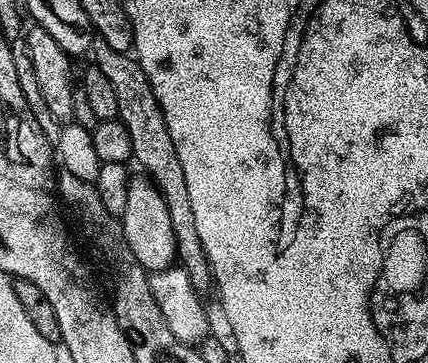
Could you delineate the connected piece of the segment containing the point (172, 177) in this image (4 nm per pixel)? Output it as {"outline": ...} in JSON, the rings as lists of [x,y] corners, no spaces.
{"outline":[[[95,38],[92,44],[93,55],[93,66],[101,69],[104,77],[112,81],[112,89],[116,89],[118,119],[127,127],[131,137],[133,162],[138,162],[147,171],[143,172],[164,197],[164,205],[168,207],[168,218],[172,221],[172,233],[178,246],[177,262],[186,270],[188,277],[192,277],[194,288],[199,293],[206,293],[212,287],[210,262],[204,253],[204,245],[200,245],[200,233],[196,233],[196,216],[192,213],[188,185],[184,182],[184,168],[180,166],[180,157],[176,157],[176,145],[172,145],[172,137],[168,137],[168,125],[164,125],[164,113],[152,93],[152,85],[133,54],[112,49],[112,45]]]}

